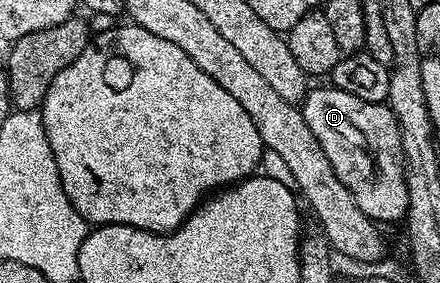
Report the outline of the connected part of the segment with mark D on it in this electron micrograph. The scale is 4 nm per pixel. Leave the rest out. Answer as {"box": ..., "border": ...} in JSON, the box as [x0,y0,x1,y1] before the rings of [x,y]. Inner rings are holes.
{"box":[304,87,408,223],"border":[[[312,87],[304,94],[306,127],[314,131],[314,139],[322,143],[334,175],[342,179],[346,191],[354,195],[354,203],[362,207],[368,218],[377,223],[403,222],[408,215],[408,188],[400,128],[391,109],[387,104],[366,103],[341,89],[327,88]]]}

